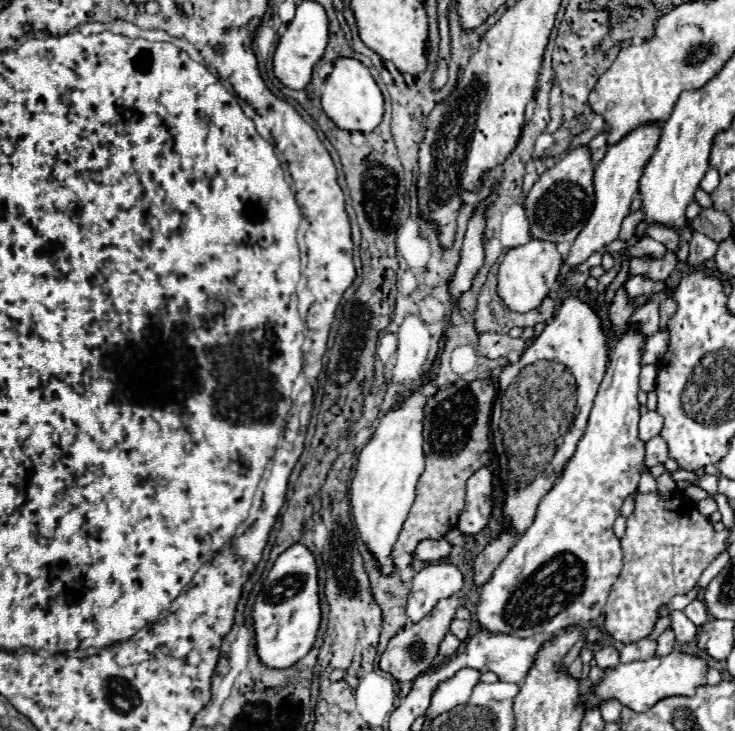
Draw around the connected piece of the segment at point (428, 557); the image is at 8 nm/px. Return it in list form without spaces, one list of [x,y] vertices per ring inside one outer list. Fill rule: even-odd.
[[[444,538],[442,540],[422,540],[414,550],[414,558],[422,562],[438,562],[450,554],[450,548],[452,546]]]

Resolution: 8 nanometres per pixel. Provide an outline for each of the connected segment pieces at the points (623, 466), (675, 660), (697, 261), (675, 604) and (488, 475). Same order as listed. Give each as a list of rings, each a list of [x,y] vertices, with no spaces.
[[[640,324],[616,342],[606,376],[594,398],[588,426],[576,446],[574,456],[564,466],[564,472],[556,480],[552,490],[540,500],[532,526],[516,540],[516,544],[494,570],[490,580],[482,586],[474,614],[474,620],[480,630],[528,638],[538,632],[560,632],[568,624],[586,624],[588,620],[596,620],[604,612],[608,592],[622,570],[620,540],[616,538],[612,524],[620,516],[620,506],[626,500],[626,496],[630,492],[636,492],[640,474],[646,468],[644,442],[638,438],[640,404],[636,400],[644,342],[646,336],[642,334]]]
[[[672,652],[664,658],[650,658],[644,662],[630,662],[630,664],[618,664],[614,668],[606,668],[604,676],[594,682],[592,690],[586,690],[580,694],[580,706],[586,708],[600,708],[606,700],[618,700],[622,706],[628,706],[636,712],[646,712],[652,708],[658,700],[666,696],[692,696],[694,690],[702,684],[706,684],[706,660],[682,654],[682,652]]]
[[[693,231],[690,240],[690,254],[686,258],[686,264],[688,266],[700,266],[700,264],[712,260],[716,250],[718,250],[718,242],[716,240],[710,239],[703,233]]]
[[[694,588],[690,594],[674,596],[674,600],[670,600],[670,612],[672,612],[672,610],[684,610],[684,608],[686,608],[686,604],[688,604],[692,598],[696,598],[696,596],[698,596],[698,592],[700,592],[700,588]]]
[[[484,466],[468,478],[466,502],[458,516],[456,528],[462,534],[478,534],[492,512],[492,468]]]

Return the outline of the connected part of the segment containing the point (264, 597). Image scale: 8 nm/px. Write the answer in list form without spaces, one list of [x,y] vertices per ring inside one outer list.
[[[292,544],[282,552],[258,592],[252,606],[256,654],[264,666],[284,670],[294,666],[312,648],[320,628],[318,568],[312,552],[304,544]]]

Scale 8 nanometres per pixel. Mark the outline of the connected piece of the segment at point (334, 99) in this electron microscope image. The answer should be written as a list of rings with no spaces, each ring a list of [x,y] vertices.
[[[340,56],[334,60],[334,70],[328,74],[326,82],[324,82],[324,90],[322,90],[322,108],[328,114],[328,118],[340,126],[342,130],[348,132],[372,132],[384,114],[384,98],[382,92],[378,88],[378,84],[374,82],[370,70],[356,58],[346,58]]]

